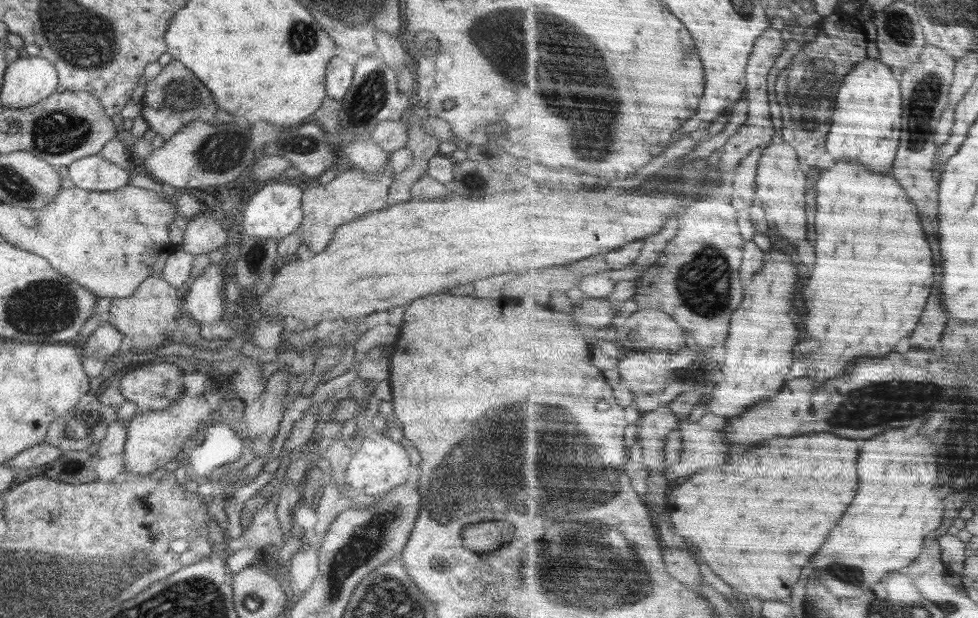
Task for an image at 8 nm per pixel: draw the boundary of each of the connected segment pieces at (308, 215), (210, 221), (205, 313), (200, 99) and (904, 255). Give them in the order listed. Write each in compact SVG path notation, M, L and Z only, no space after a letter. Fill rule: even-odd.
M354 167L336 174L335 178L326 184L307 187L303 191L303 219L298 231L301 244L305 244L314 254L320 254L330 245L335 231L340 226L355 222L366 214L385 210L388 207L386 198L392 181L394 174L391 171L368 176L366 172Z
M208 207L194 219L188 220L181 246L184 252L192 256L210 253L225 246L226 231L227 227L217 217L216 211Z
M210 264L192 283L188 294L183 295L183 313L200 322L203 328L220 320L224 312L226 278L228 276L216 264Z
M172 59L156 77L147 81L144 90L140 101L144 107L140 114L148 123L149 128L152 128L164 140L170 140L176 132L180 132L184 124L194 120L202 120L210 126L216 125L218 108L214 104L212 94L202 82L198 82L198 78L188 68L184 68L176 59Z
M838 162L824 172L818 190L818 262L802 290L802 298L806 300L806 332L822 344L810 356L794 362L794 374L788 376L788 382L804 376L826 382L848 374L848 368L856 362L854 358L880 358L894 352L898 342L914 334L936 282L934 252L920 214L896 178L876 174L858 162Z

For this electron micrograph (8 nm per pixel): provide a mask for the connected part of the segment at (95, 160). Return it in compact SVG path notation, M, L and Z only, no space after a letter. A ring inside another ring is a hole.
M100 154L80 158L63 170L64 176L77 187L97 191L113 191L126 186L132 176L128 171Z

